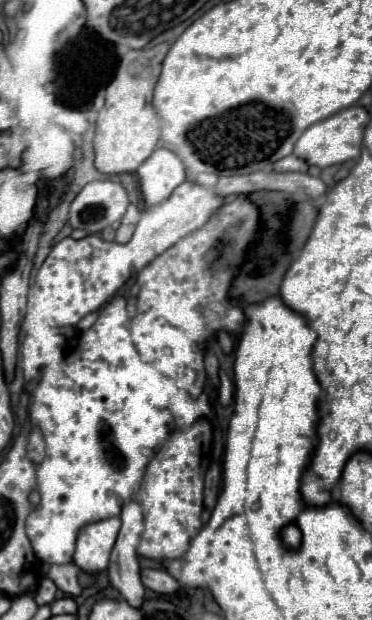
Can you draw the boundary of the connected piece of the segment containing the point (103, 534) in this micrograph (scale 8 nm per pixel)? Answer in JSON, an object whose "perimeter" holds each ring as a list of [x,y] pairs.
{"perimeter":[[[108,518],[88,524],[80,530],[72,562],[86,574],[98,574],[108,568],[112,544],[120,532],[120,518]]]}

